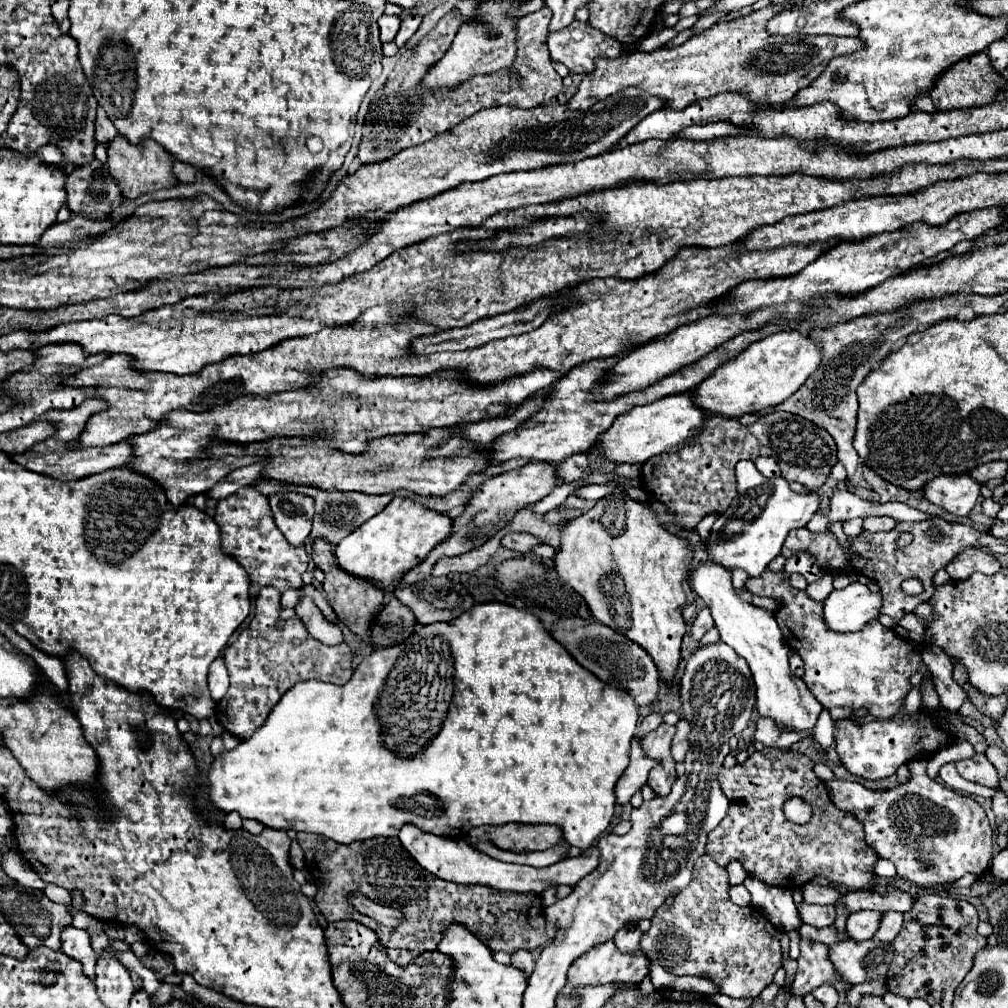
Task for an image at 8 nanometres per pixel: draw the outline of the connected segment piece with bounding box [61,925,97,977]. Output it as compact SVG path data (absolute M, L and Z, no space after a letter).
M67 925L61 931L61 951L77 961L83 963L83 971L89 977L95 977L95 951L89 941L89 933L83 929L77 929L73 925Z

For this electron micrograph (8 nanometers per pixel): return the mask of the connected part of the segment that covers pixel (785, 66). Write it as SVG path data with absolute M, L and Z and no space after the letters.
M769 5L747 17L719 21L673 49L661 47L651 53L629 51L615 59L597 59L595 69L583 77L577 93L567 101L567 107L571 107L571 111L591 107L595 101L625 87L637 87L649 95L663 97L667 109L685 109L697 99L727 91L739 91L739 95L747 95L755 105L781 105L819 77L829 59L863 47L857 37L771 37L765 31L765 23L777 11L779 7Z

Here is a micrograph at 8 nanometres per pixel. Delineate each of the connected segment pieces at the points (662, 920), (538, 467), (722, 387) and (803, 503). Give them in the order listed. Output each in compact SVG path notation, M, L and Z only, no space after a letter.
M703 855L697 859L693 867L693 879L691 883L679 891L673 905L663 905L659 911L655 911L651 919L651 929L643 935L641 947L651 957L653 963L665 967L673 975L695 975L705 977L713 981L721 993L737 999L757 997L763 987L767 987L773 981L775 971L781 967L781 935L775 925L771 925L759 911L751 907L737 907L731 903L728 893L729 881L725 868L720 867L711 857Z
M527 463L525 467L519 467L515 471L509 471L509 473L503 473L499 477L491 477L491 479L485 479L485 483L477 489L477 493L471 497L467 509L463 511L463 515L459 515L455 519L455 525L453 525L453 533L451 537L447 539L447 543L441 543L437 545L423 563L419 563L419 567L413 567L411 571L407 571L407 575L403 575L401 583L403 585L411 585L411 583L417 583L417 581L423 581L431 575L431 567L433 563L441 557L441 555L461 555L461 553L467 553L471 551L473 547L479 547L483 545L487 539L491 539L495 535L495 531L499 527L503 527L519 509L527 507L527 505L533 505L537 501L541 501L543 497L547 497L553 489L555 489L555 483L557 483L557 477L555 477L555 469L557 465L553 463Z
M795 329L775 333L749 345L741 355L721 365L711 377L695 387L695 401L711 415L741 417L745 413L757 413L767 407L775 407L791 397L803 381L819 367L823 349L813 337L807 337Z
M739 461L735 469L739 493L729 509L715 521L709 537L705 539L705 551L709 561L729 571L743 569L749 577L759 577L779 555L789 531L809 523L811 515L819 509L819 497L813 491L807 495L791 491L783 477L767 479L757 471L753 461Z

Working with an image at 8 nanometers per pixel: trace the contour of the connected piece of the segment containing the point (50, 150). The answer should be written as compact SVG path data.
M43 147L43 151L39 151L39 155L49 165L57 165L63 161L63 149L61 147Z

